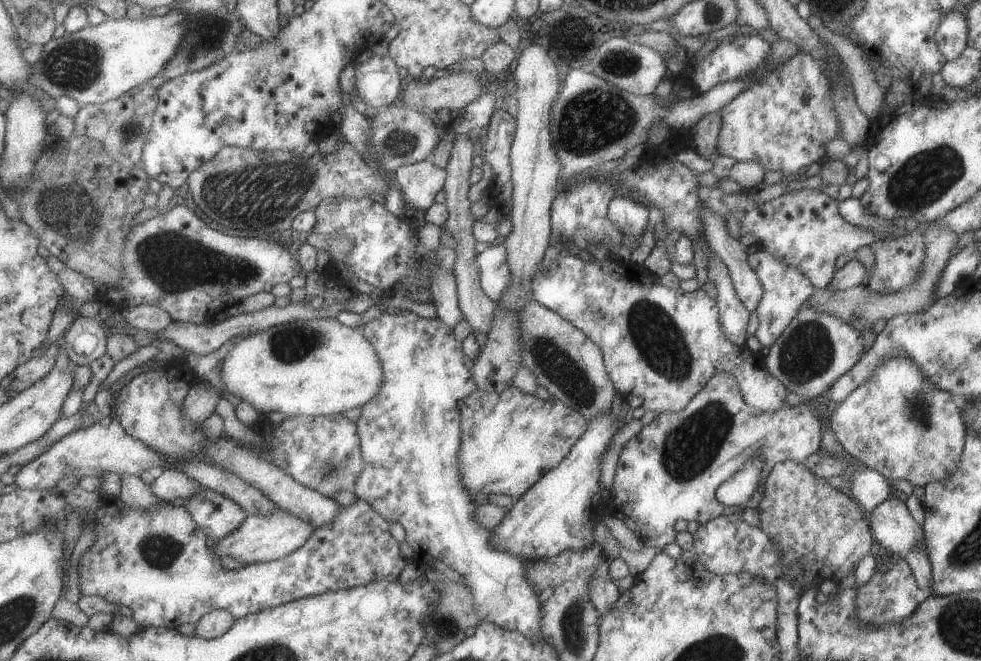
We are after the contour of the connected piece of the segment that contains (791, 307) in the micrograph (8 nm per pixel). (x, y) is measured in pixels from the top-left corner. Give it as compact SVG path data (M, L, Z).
M757 250L755 253L748 253L747 261L760 279L758 286L762 286L763 289L763 295L758 299L757 308L754 310L759 322L755 336L763 344L764 351L766 351L784 332L799 308L814 294L816 288L811 280L803 275L802 270L771 257L768 251Z

